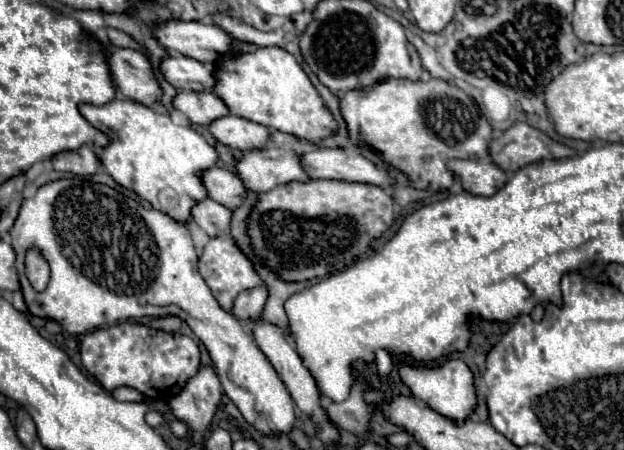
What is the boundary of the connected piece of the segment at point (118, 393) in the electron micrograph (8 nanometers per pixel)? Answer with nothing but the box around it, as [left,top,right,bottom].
[112,386,144,402]

